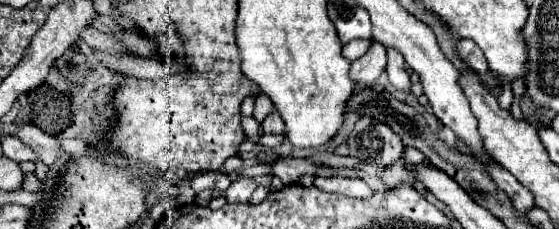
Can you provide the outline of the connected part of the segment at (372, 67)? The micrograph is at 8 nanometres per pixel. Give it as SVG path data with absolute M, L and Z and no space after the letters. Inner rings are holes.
M374 43L366 55L352 61L350 77L356 85L370 85L386 71L386 63L388 63L386 47L380 43Z

